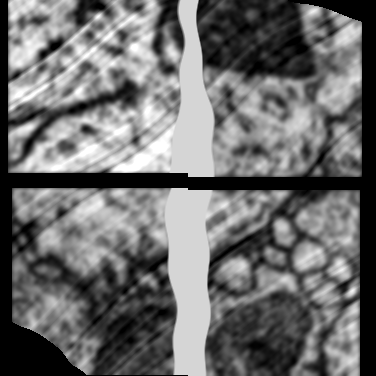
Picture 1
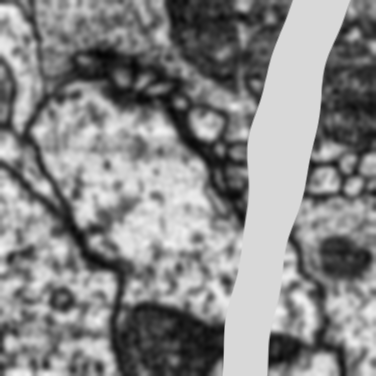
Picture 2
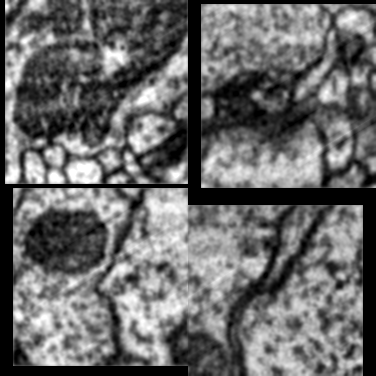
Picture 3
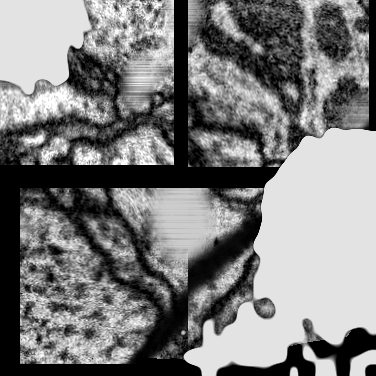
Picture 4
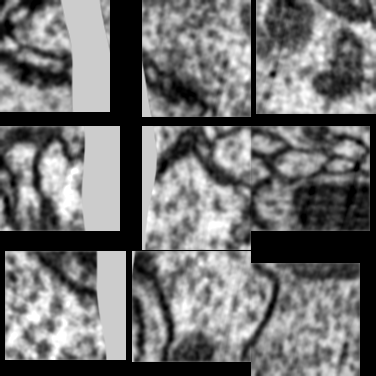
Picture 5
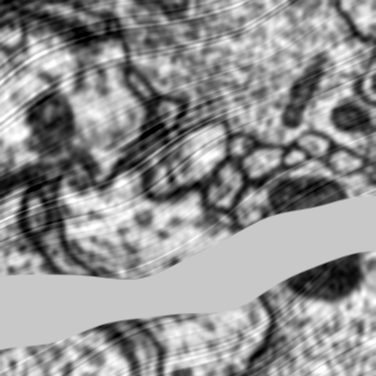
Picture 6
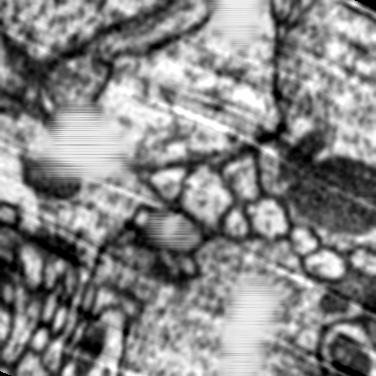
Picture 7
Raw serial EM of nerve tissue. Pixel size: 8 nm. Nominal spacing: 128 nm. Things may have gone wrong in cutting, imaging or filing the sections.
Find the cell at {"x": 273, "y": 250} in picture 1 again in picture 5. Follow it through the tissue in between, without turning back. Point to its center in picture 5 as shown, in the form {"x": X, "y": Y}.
{"x": 262, "y": 145}

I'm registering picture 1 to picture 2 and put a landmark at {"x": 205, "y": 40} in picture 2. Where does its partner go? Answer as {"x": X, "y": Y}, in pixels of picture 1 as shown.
{"x": 143, "y": 329}

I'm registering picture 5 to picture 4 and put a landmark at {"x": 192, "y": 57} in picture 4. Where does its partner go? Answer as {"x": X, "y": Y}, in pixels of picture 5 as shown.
{"x": 235, "y": 54}

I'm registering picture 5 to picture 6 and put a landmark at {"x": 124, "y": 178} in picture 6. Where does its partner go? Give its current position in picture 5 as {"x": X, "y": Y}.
{"x": 179, "y": 179}

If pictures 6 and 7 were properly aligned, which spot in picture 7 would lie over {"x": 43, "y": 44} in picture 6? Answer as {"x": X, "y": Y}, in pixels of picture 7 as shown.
{"x": 32, "y": 223}

